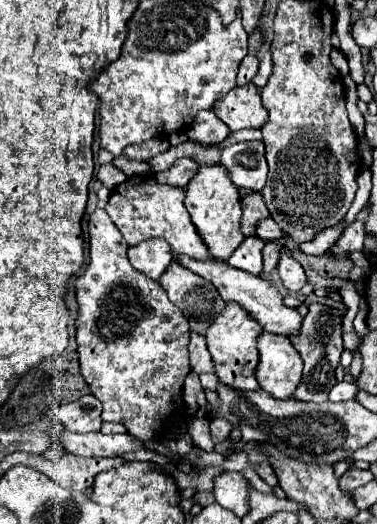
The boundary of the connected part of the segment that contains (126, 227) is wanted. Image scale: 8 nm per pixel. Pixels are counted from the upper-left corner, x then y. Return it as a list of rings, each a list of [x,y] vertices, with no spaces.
[[[133,176],[119,184],[107,204],[107,214],[115,222],[115,226],[121,230],[125,242],[129,246],[135,246],[143,240],[151,238],[163,238],[169,246],[173,256],[189,256],[193,260],[213,260],[207,244],[203,242],[201,234],[197,232],[195,224],[191,222],[191,216],[183,204],[185,200],[185,190],[175,188],[175,186],[163,186],[157,184],[153,176]]]

